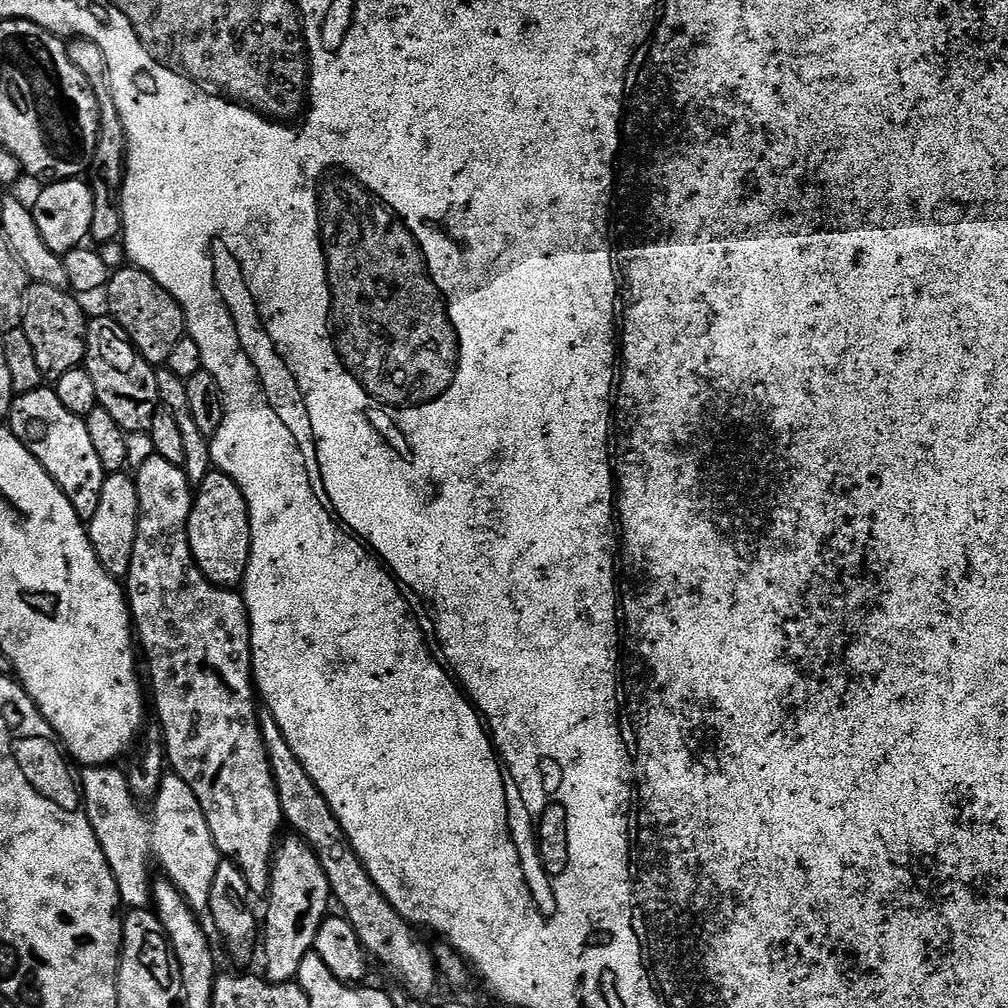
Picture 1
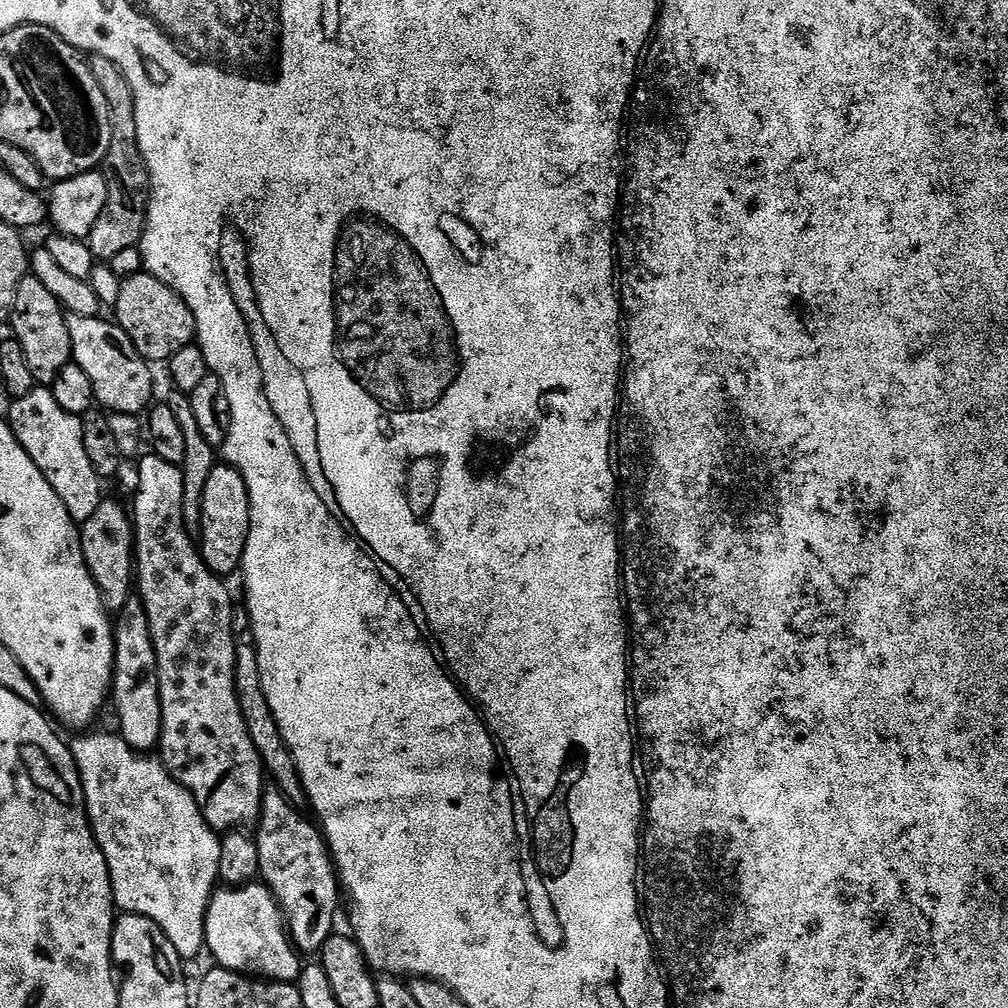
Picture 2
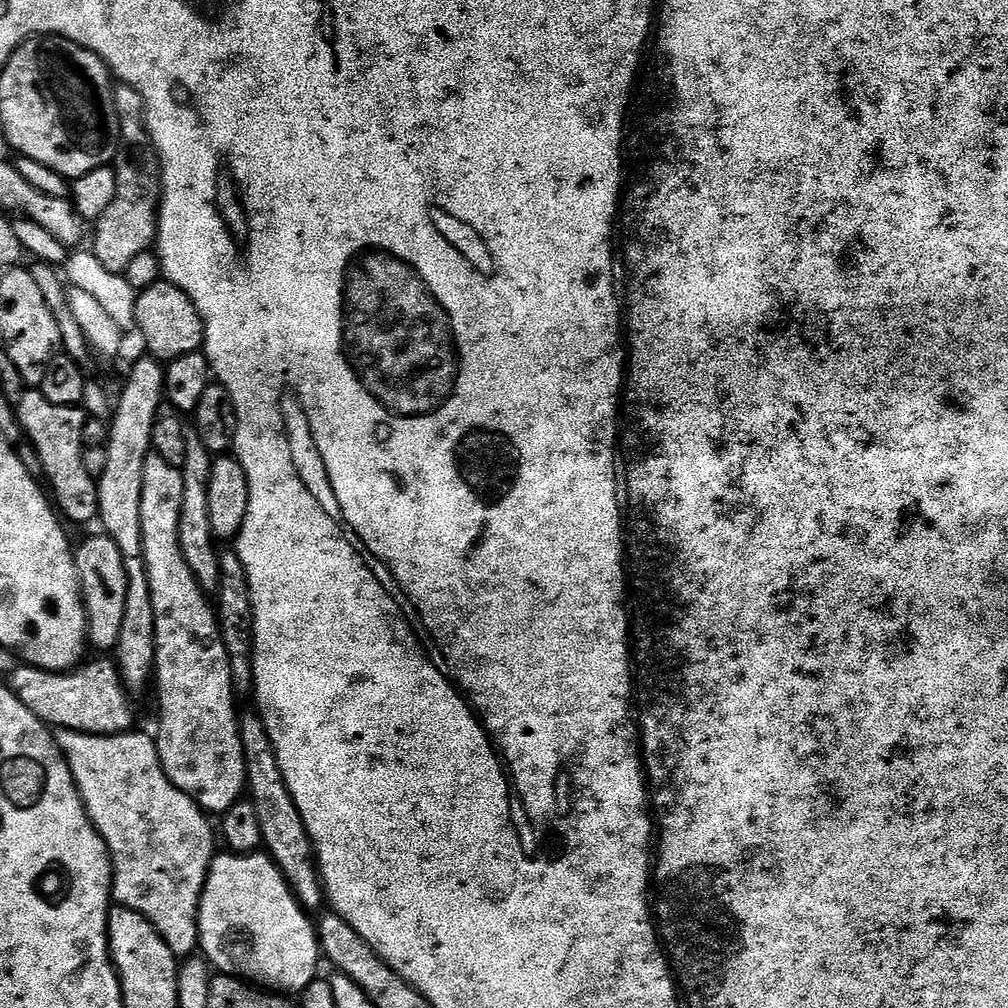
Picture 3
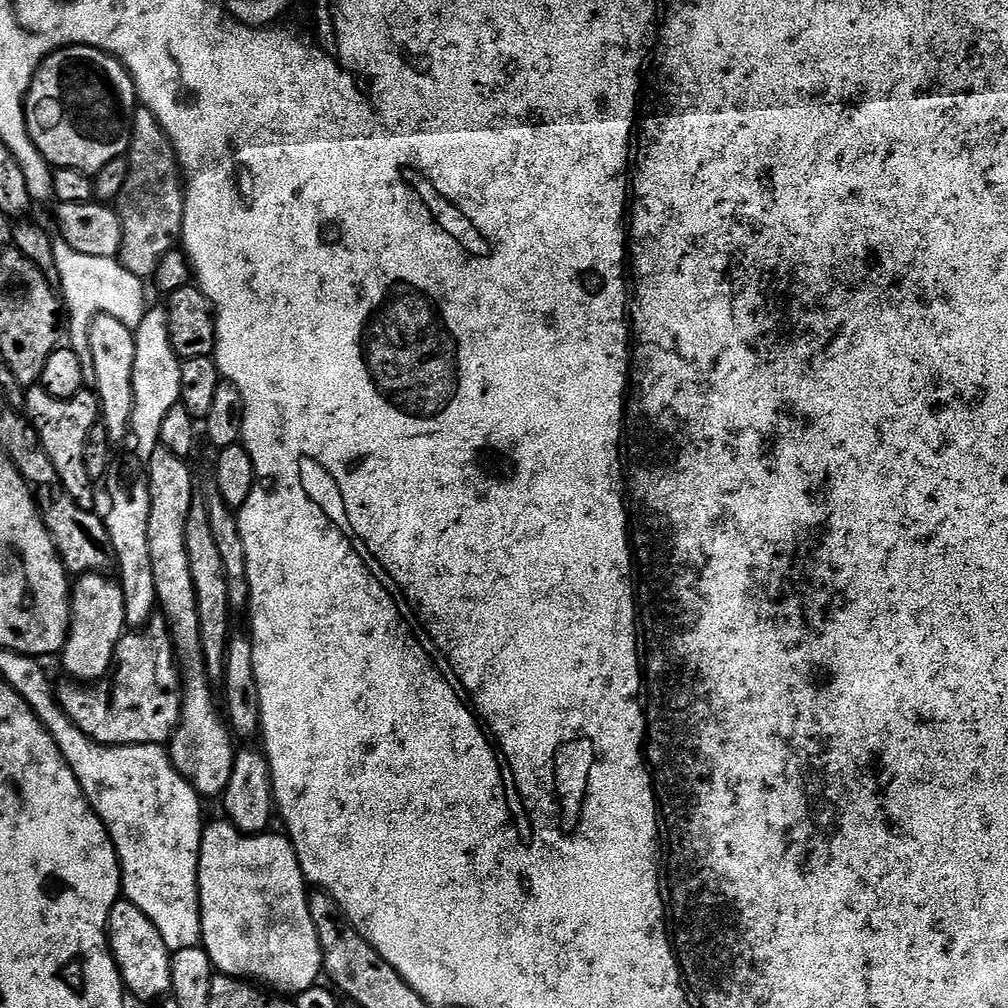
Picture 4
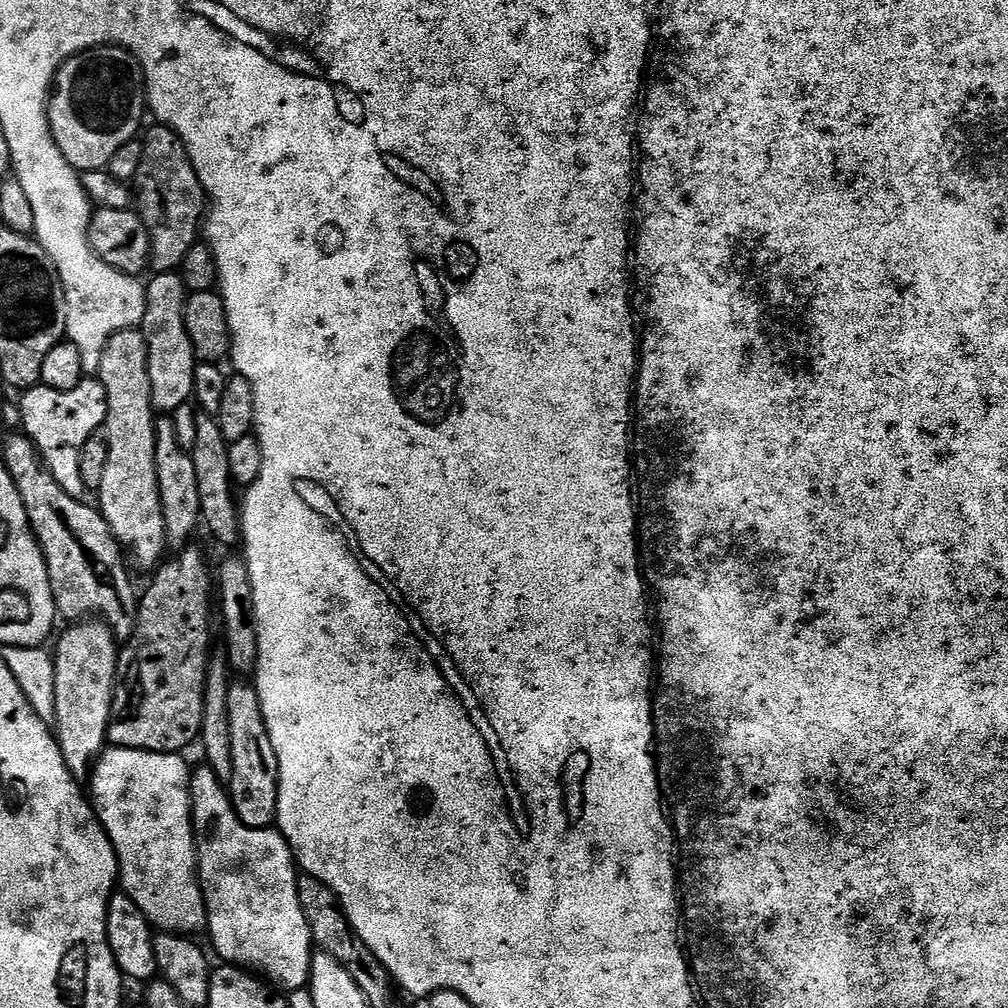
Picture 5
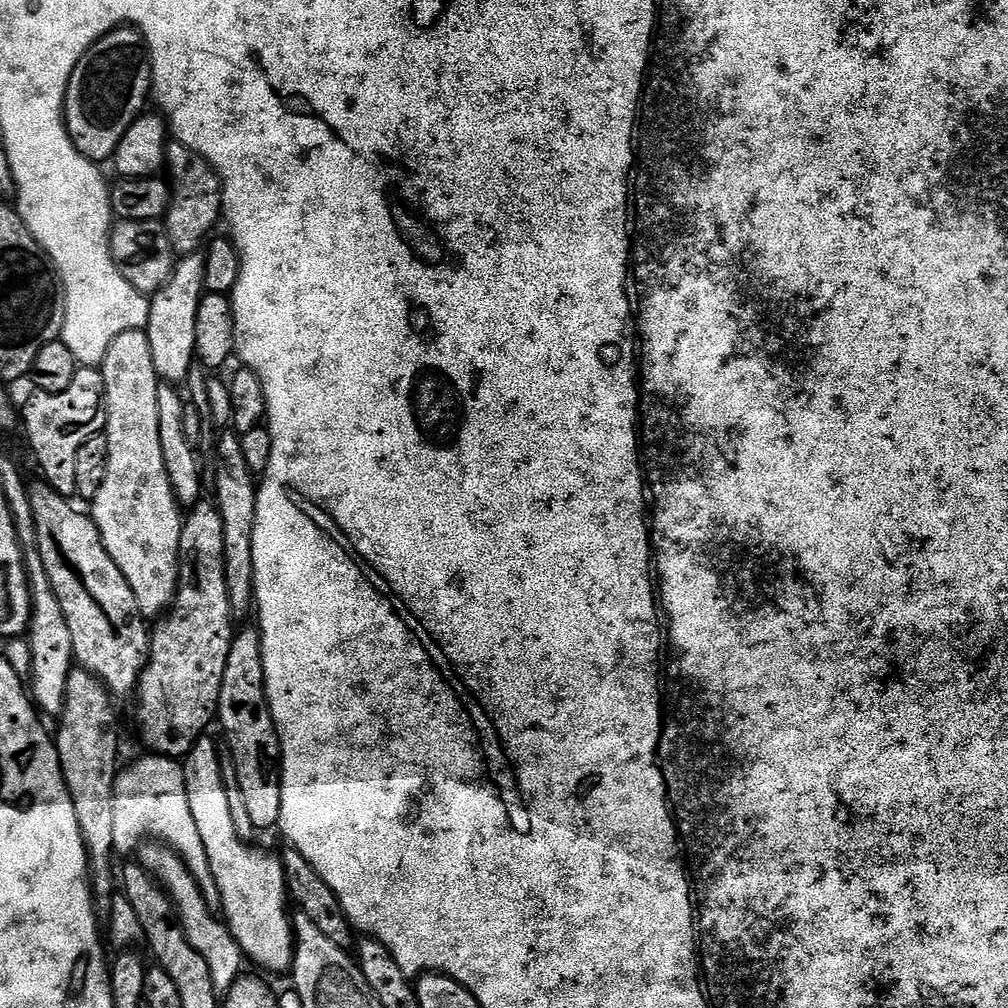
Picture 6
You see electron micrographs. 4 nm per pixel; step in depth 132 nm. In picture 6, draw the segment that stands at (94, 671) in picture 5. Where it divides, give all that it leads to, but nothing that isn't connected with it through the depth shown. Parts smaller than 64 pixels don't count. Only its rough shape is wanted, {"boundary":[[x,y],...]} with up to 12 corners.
{"boundary":[[73,667],[54,743],[88,851],[97,917],[113,907],[116,712]]}

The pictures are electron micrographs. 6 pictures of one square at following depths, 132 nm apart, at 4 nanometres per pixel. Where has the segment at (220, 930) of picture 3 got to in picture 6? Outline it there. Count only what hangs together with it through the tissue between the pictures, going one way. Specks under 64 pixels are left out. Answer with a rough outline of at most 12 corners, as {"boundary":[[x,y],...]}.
{"boundary":[[218,745],[183,761],[190,814],[241,953],[292,966],[279,855],[240,839]]}

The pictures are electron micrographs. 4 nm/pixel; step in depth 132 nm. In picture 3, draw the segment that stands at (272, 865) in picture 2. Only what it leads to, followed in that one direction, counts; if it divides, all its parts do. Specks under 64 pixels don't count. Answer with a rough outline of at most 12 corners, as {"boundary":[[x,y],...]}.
{"boundary":[[259,711],[238,719],[263,847],[300,907],[326,904],[312,839]]}

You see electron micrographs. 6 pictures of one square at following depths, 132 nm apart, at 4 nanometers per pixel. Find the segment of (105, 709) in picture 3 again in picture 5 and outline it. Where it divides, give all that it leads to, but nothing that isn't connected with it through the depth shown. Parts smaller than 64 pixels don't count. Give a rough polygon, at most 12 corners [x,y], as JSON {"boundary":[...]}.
{"boundary":[[155,569],[119,649],[109,745],[200,739],[214,576]]}

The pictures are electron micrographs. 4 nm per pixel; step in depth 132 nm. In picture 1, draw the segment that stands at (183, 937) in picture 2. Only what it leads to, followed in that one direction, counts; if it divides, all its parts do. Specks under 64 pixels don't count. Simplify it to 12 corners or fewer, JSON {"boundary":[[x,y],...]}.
{"boundary":[[119,767],[84,768],[82,807],[121,905],[148,908],[152,856],[207,913],[222,859],[182,777],[152,817]]}

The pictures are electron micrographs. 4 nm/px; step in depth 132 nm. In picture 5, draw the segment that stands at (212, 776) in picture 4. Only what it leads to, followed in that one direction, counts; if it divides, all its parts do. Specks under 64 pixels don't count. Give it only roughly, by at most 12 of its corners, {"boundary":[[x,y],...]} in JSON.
{"boundary":[[191,403],[156,421],[156,477],[167,543],[200,524]]}

